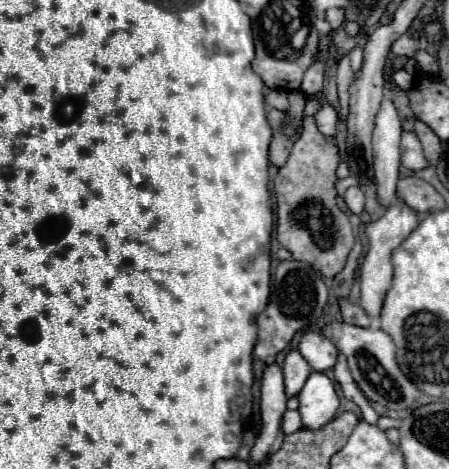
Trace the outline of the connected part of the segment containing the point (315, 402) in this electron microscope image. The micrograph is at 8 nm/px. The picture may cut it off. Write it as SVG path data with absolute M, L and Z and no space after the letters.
M312 371L298 393L300 399L300 415L302 423L308 429L320 429L330 419L334 419L338 411L338 395L334 391L332 381L326 373Z

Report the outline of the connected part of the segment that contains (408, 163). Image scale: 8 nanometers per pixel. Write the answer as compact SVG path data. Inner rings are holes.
M408 131L402 133L400 151L402 151L402 165L414 173L422 171L430 165L430 163L426 163L426 157L422 155L422 145L414 133L408 133Z

